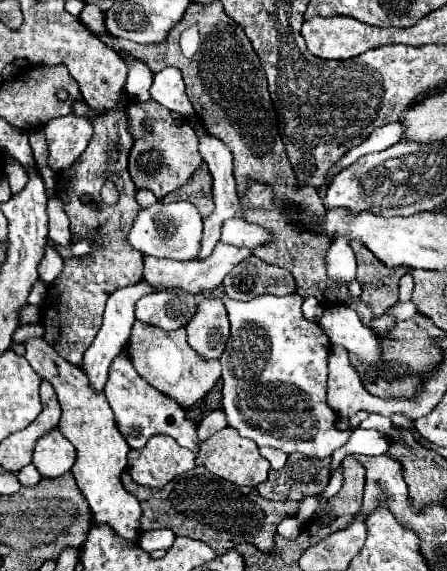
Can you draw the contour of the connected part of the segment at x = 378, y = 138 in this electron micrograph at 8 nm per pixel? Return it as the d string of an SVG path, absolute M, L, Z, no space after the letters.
M393 122L393 124L387 124L387 126L379 128L379 130L375 130L373 134L369 134L359 146L355 146L353 150L349 150L349 152L333 166L333 170L331 170L329 178L327 178L327 182L331 182L331 178L333 178L341 168L347 168L353 160L361 158L363 154L367 154L367 152L377 152L377 150L385 150L385 148L397 144L397 142L401 140L401 132L403 132L403 130L401 130L401 124L399 124L399 122Z

